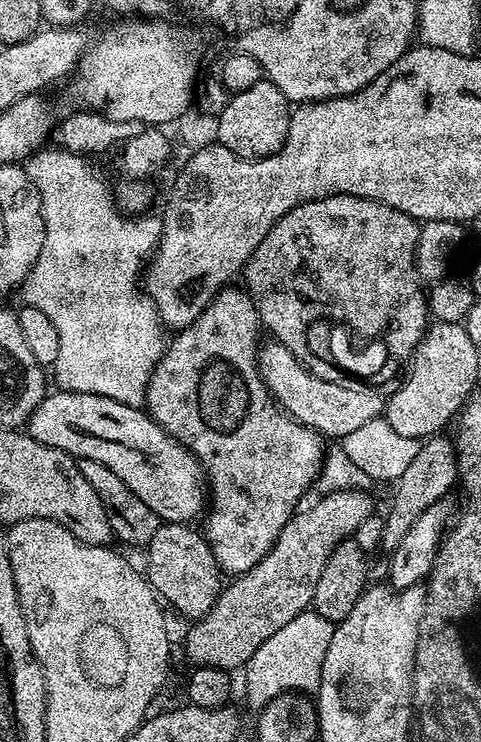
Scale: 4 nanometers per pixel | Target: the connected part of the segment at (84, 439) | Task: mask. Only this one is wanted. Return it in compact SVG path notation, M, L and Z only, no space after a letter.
M63 390L53 393L53 396L52 393L45 395L41 404L28 416L26 431L34 438L34 442L42 442L42 446L54 446L75 456L77 461L102 462L102 466L114 470L114 474L118 474L118 478L122 478L122 482L126 482L126 486L130 486L130 490L134 490L134 494L138 494L138 498L142 498L142 502L146 502L146 506L154 510L161 522L166 518L170 518L170 524L174 524L174 518L186 518L192 522L197 519L194 510L200 513L205 511L206 506L198 506L198 502L206 502L206 498L198 498L198 492L206 492L204 469L200 467L195 456L183 448L174 437L166 434L166 430L162 430L143 407L126 406L122 402L114 402L114 398L98 394Z

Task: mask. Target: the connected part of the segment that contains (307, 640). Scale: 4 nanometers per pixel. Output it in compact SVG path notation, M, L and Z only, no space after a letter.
M308 609L282 626L281 630L276 630L251 655L242 670L242 675L245 680L246 700L254 710L263 708L286 692L315 693L320 687L322 661L333 638L334 628L333 621Z

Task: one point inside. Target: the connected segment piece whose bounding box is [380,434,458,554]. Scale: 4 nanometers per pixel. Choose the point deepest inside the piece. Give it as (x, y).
(431, 473)

